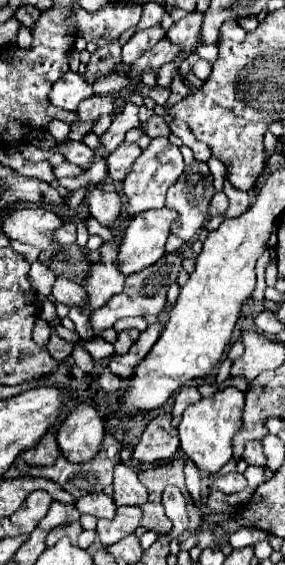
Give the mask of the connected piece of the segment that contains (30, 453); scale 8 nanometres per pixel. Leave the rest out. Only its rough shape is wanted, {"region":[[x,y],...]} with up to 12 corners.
{"region":[[52,430],[20,456],[30,466],[54,464],[60,448]]}

